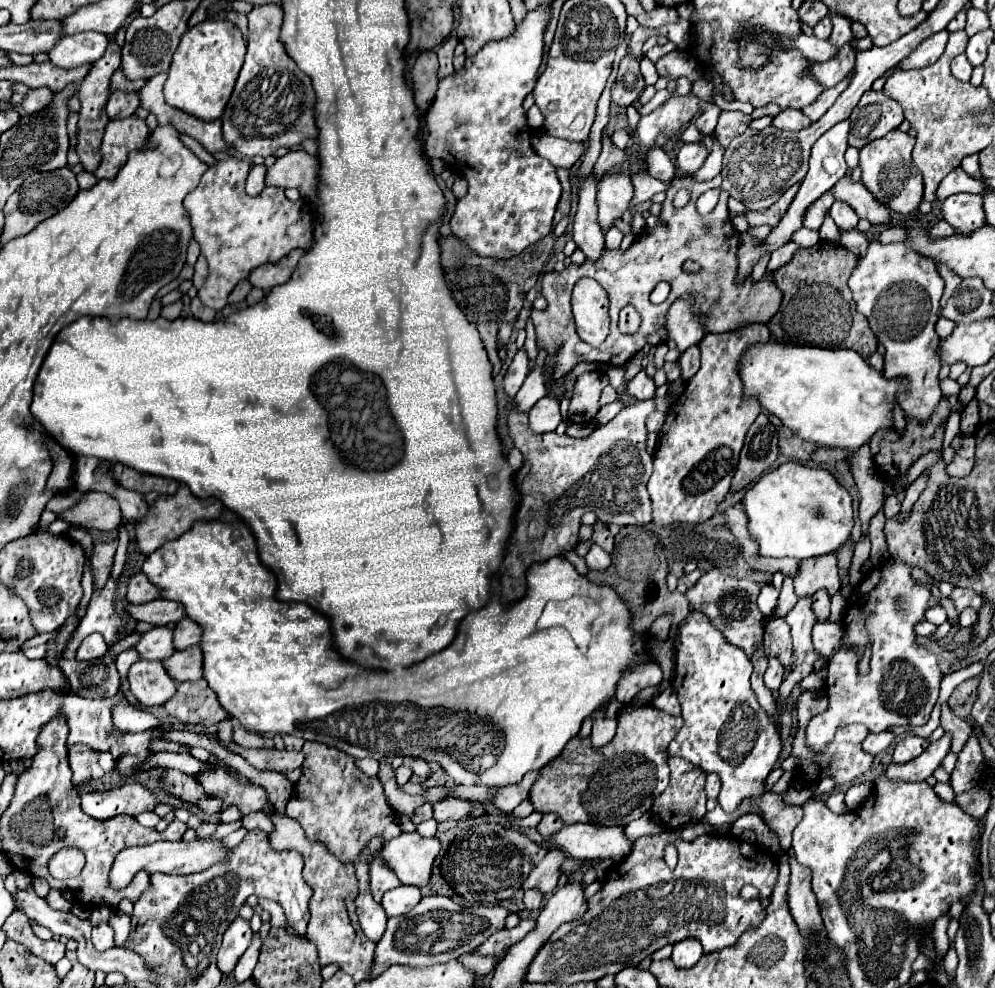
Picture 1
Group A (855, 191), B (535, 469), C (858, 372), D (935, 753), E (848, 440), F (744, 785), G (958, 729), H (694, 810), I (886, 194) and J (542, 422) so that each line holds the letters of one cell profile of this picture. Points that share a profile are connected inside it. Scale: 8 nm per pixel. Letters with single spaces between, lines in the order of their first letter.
A
B
C E
D
F
G
H
I
J

